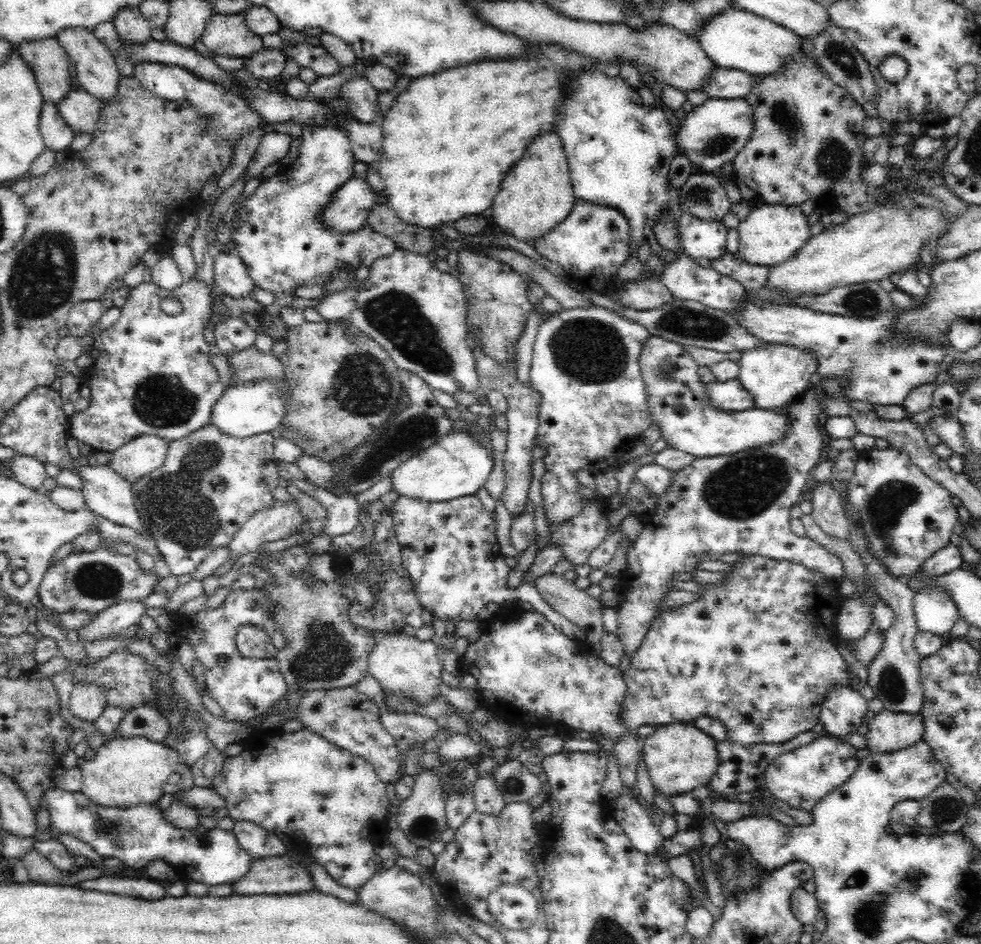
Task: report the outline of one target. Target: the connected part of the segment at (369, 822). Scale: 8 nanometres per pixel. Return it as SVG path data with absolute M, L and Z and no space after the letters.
M302 728L293 732L283 730L275 730L273 732L261 732L255 729L251 736L240 742L242 750L234 756L226 756L223 760L220 772L213 780L212 788L215 789L221 798L225 801L225 810L228 816L234 820L242 820L254 823L270 832L280 834L286 838L287 843L299 851L309 853L316 861L318 861L327 871L328 874L340 886L345 886L352 890L360 889L368 878L372 878L374 874L382 871L382 859L376 854L376 844L381 844L387 841L387 818L389 809L389 799L386 796L385 782L377 775L375 768L366 762L363 758L349 753L347 750L342 750L340 747L329 743L327 739L320 737L319 734L313 733L306 728Z

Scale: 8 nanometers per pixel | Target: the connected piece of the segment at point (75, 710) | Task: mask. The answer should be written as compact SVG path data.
M90 683L76 685L71 690L68 706L70 712L80 720L94 723L105 707L102 687Z

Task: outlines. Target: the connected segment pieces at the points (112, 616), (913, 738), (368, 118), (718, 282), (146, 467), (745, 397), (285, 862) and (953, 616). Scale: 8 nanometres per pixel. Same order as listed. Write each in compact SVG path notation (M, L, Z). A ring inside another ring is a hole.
M120 601L98 613L94 621L78 629L78 634L88 642L108 638L110 634L118 634L132 624L139 624L147 609L144 601Z
M884 709L869 721L865 740L870 753L890 754L922 741L924 731L923 716L920 713Z
M364 77L356 78L341 88L342 100L348 103L350 111L361 123L372 123L378 108L377 97L380 94Z
M678 255L675 261L672 261L664 268L664 273L660 277L666 288L672 291L673 298L695 300L704 303L706 306L723 310L726 313L734 310L746 293L740 283L730 277L722 276L712 267L701 267L696 263L695 259L690 258L688 255Z
M140 435L140 438L133 438L128 444L109 454L106 463L132 486L137 479L164 464L168 443L167 439L157 435Z
M728 380L726 382L714 381L708 383L708 401L720 410L726 412L740 412L740 410L751 409L754 406L753 397L746 392L744 385L739 380Z
M280 854L251 859L248 872L231 884L234 894L296 894L310 892L310 873L292 857Z
M938 587L916 593L913 607L919 630L938 636L948 634L959 617L956 603Z

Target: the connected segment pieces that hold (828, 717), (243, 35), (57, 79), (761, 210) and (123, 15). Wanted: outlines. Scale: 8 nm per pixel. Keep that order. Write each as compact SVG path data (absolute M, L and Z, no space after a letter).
M836 686L825 695L819 722L829 736L844 739L865 724L868 700L847 686Z
M245 11L210 16L201 41L214 55L232 58L250 58L265 49L262 36L248 29Z
M57 38L24 42L17 50L34 72L43 101L62 102L72 86L71 62Z
M757 204L748 216L739 222L737 250L748 263L758 266L780 265L794 257L810 238L810 225L798 205Z
M126 6L112 18L119 38L129 45L144 45L151 41L151 26L137 6Z

